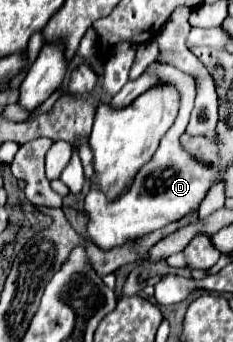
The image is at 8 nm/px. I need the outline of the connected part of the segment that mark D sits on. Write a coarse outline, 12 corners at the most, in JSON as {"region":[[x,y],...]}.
{"region":[[175,124],[119,200],[91,186],[87,234],[123,246],[197,210],[217,180]]}

